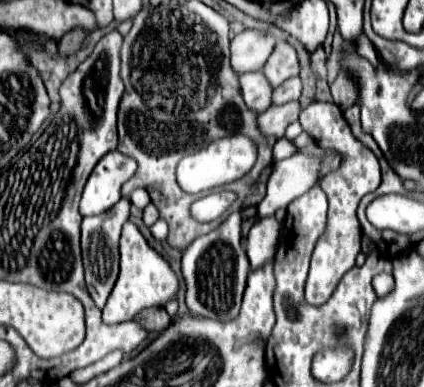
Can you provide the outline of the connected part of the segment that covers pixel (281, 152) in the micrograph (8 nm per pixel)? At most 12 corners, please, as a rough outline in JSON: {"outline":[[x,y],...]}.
{"outline":[[286,137],[275,143],[273,160],[290,157],[297,148]]}

